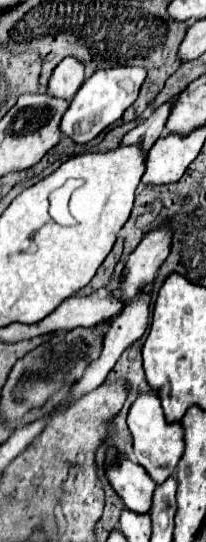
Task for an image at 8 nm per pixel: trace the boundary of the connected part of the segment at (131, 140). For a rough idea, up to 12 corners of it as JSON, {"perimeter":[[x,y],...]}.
{"perimeter":[[171,102],[121,138],[121,146],[147,152],[165,132]]}

